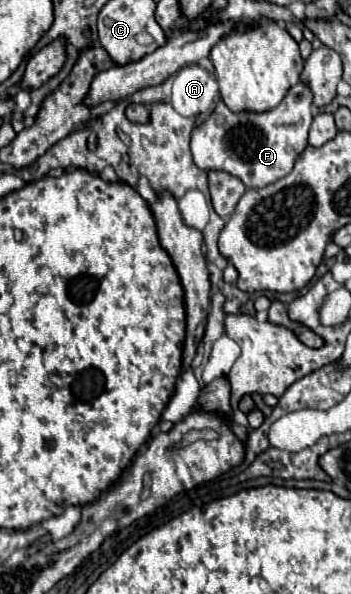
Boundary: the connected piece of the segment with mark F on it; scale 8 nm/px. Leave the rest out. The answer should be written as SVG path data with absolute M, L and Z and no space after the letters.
M297 83L291 87L291 91L285 95L285 99L271 111L265 113L233 113L225 107L225 103L217 103L215 111L209 115L209 119L201 125L195 127L191 133L191 151L193 151L193 161L197 163L199 169L223 169L235 177L239 177L245 187L267 187L285 175L291 173L295 159L307 147L307 131L311 125L311 91Z

